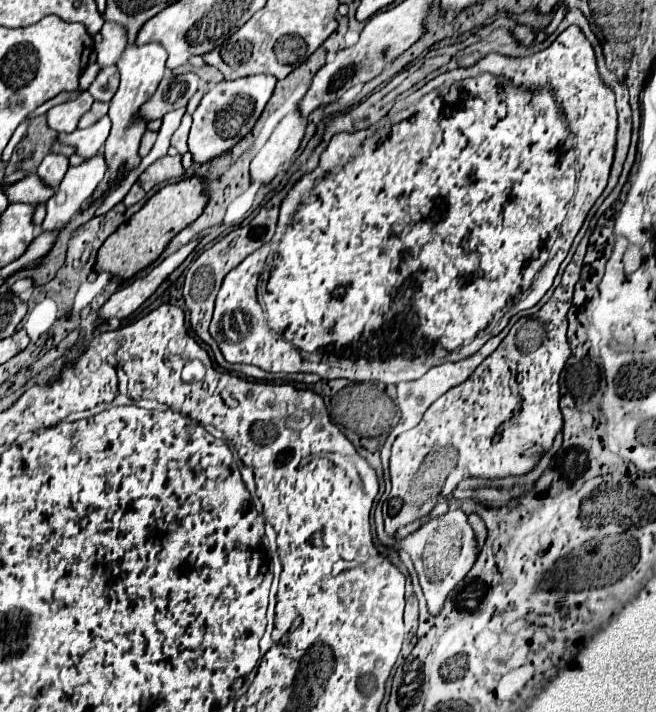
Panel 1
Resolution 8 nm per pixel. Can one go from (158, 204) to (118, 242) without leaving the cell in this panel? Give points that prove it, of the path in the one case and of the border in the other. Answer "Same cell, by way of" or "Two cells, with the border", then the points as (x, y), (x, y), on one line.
Same cell, by way of (142, 225)

